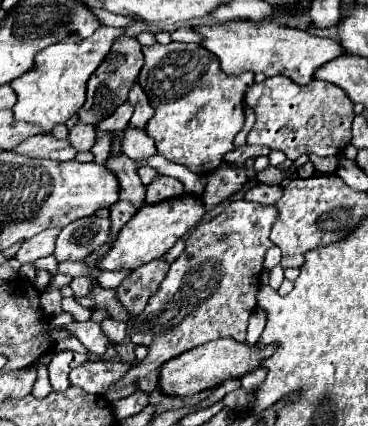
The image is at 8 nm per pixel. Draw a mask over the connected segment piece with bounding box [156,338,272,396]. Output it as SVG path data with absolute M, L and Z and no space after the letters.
M220 338L216 342L208 342L196 350L188 350L172 360L168 360L158 374L158 390L164 396L192 396L202 390L210 390L220 386L230 378L242 378L246 372L260 368L260 360L272 354L272 346L258 350L256 346L250 348L244 342L236 342L232 338Z

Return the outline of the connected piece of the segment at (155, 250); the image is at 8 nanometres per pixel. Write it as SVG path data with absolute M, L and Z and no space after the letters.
M184 194L182 198L142 206L120 228L110 250L100 258L98 270L134 270L150 260L162 258L176 244L178 238L182 238L186 232L190 232L204 218L204 214L206 214L206 208L204 208L202 200L194 198L190 194Z

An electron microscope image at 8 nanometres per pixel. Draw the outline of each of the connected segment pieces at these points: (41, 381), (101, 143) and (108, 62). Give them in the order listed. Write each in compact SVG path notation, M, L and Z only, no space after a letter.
M38 364L36 366L36 372L38 372L38 380L36 380L34 388L32 388L32 394L36 398L44 398L44 396L48 396L52 392L52 386L48 382L48 370L46 370L44 364Z
M106 134L97 139L91 150L94 154L94 162L100 165L106 165L106 158L110 152L111 144L112 140L109 134Z
M122 36L122 38L118 38L112 44L112 50L110 50L108 58L96 68L96 72L88 80L86 102L80 108L80 112L78 112L80 122L96 126L100 120L108 118L120 104L124 104L128 100L128 90L136 82L136 78L140 74L140 68L144 64L144 56L142 56L142 50L140 48L142 46L138 44L138 40L136 38L130 38L130 36Z

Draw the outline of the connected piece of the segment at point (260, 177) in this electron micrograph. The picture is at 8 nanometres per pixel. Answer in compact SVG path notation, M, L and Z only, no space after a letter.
M300 156L284 174L279 169L269 166L267 169L257 173L255 180L268 185L279 184L283 179L291 176L293 172L296 172L298 166L302 166L304 162L308 162L308 156Z

